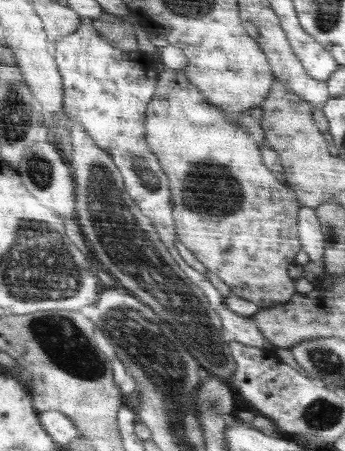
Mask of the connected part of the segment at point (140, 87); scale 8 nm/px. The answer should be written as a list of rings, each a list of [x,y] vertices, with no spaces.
[[[82,24],[70,36],[59,40],[58,62],[60,70],[64,74],[64,86],[66,86],[66,110],[72,114],[72,120],[80,120],[86,130],[92,134],[96,144],[107,151],[116,162],[120,172],[124,170],[124,181],[127,194],[131,196],[138,209],[148,216],[154,224],[156,232],[168,248],[172,259],[183,269],[184,274],[191,279],[196,286],[203,290],[204,296],[211,303],[212,310],[220,316],[223,328],[230,340],[246,346],[272,349],[273,344],[254,326],[254,320],[248,316],[238,316],[225,305],[225,298],[210,283],[210,280],[202,273],[196,272],[176,250],[178,233],[175,230],[174,210],[170,202],[170,190],[168,180],[158,166],[156,156],[150,152],[150,148],[144,142],[144,112],[148,102],[154,94],[154,80],[146,76],[146,68],[136,60],[124,60],[122,50],[114,48],[114,45],[102,38],[93,24]]]

